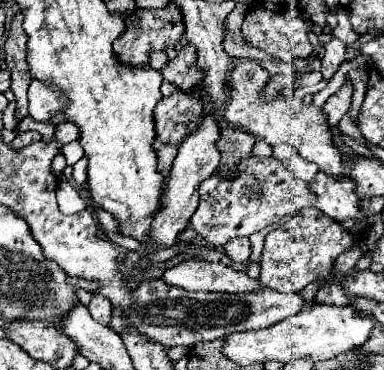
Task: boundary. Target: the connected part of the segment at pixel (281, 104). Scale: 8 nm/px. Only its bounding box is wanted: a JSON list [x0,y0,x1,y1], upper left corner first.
[224,61,342,177]

